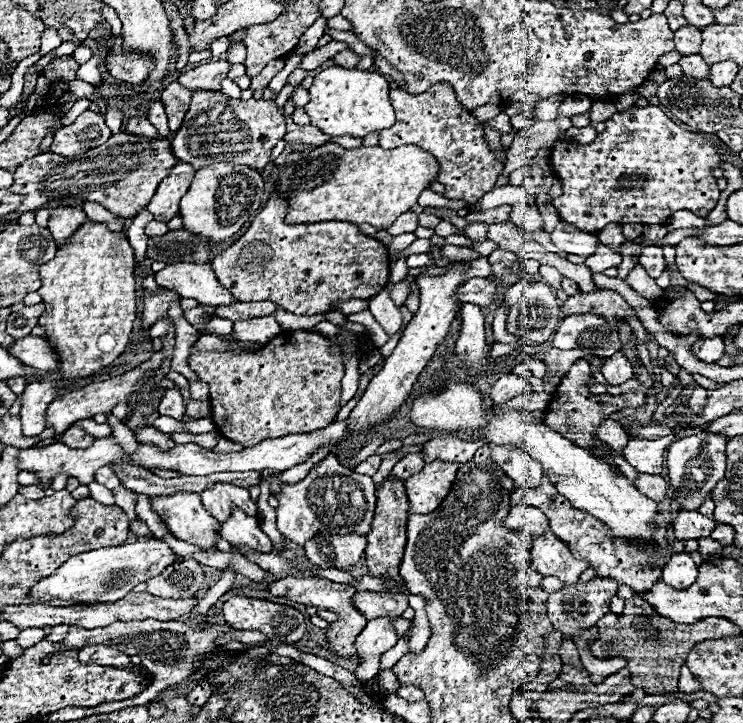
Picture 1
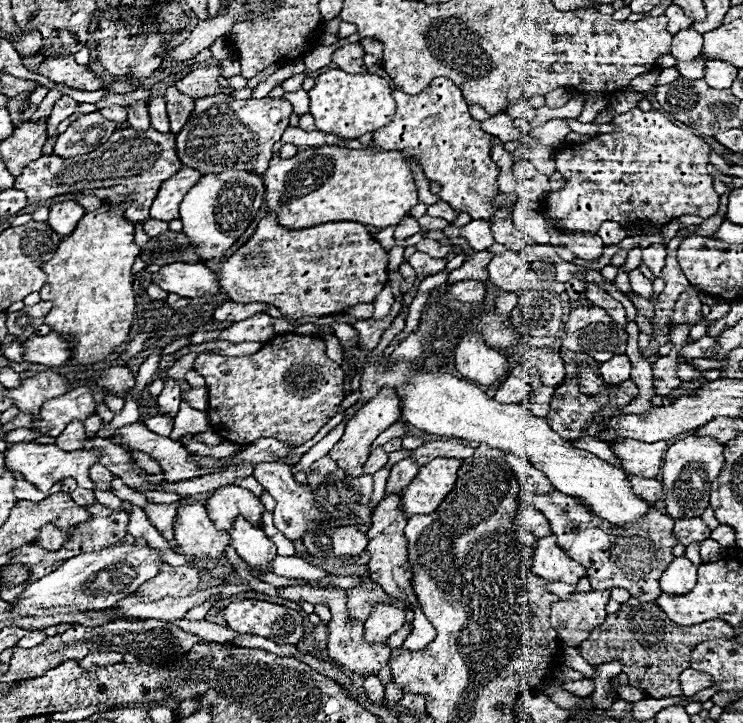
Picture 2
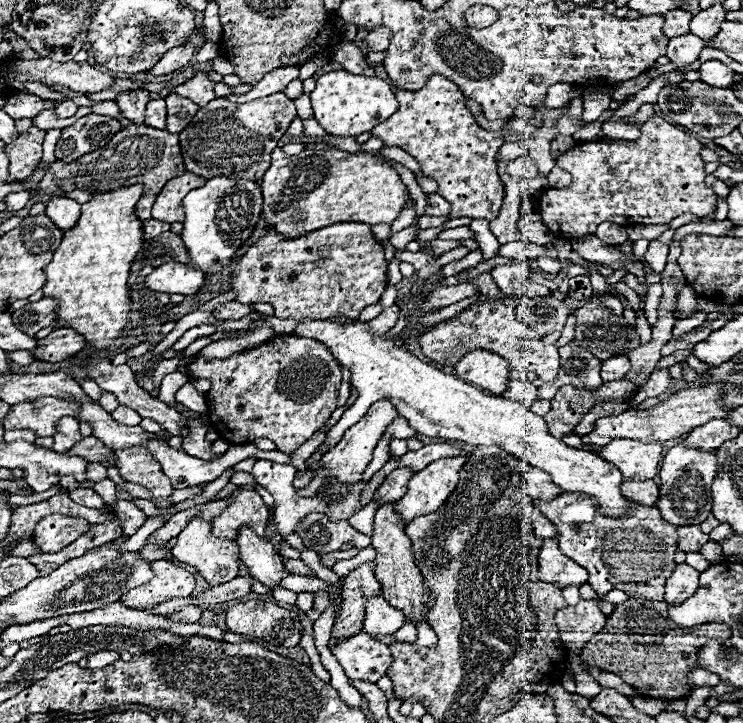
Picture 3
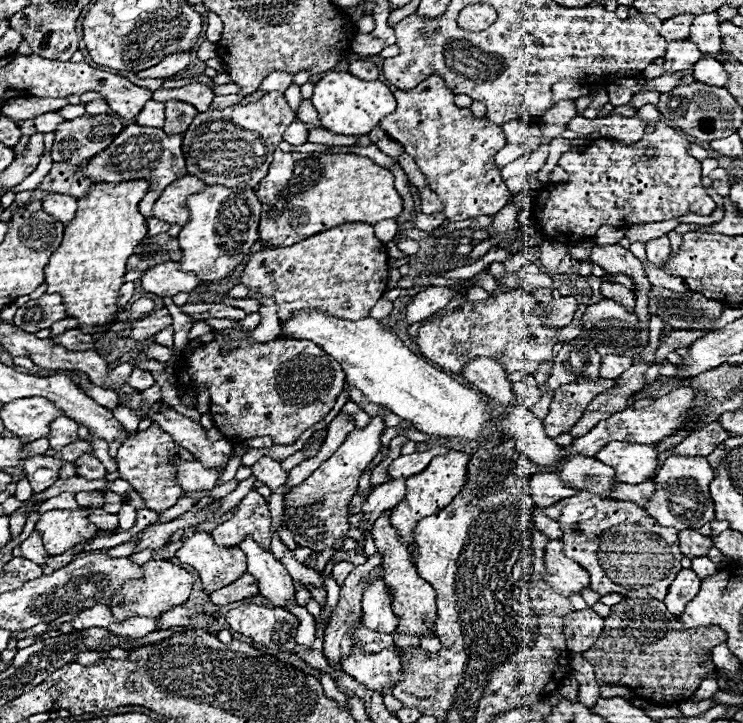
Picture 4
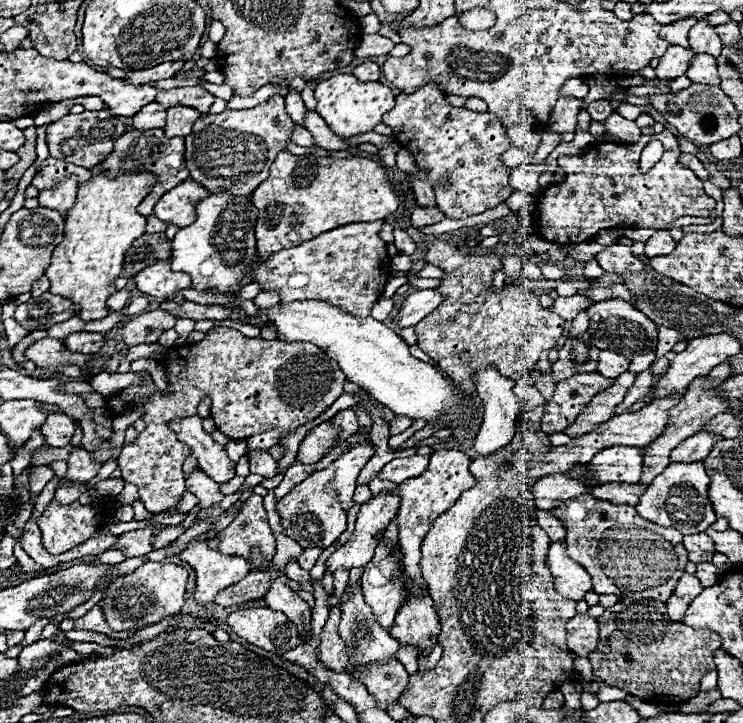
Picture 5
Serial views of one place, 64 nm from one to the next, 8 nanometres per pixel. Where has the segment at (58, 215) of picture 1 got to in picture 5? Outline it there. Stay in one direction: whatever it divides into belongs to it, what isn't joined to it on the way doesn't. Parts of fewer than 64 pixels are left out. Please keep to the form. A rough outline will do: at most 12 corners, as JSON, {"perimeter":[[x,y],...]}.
{"perimeter":[[70,174],[56,188],[42,190],[40,206],[66,216],[78,194],[78,178]]}

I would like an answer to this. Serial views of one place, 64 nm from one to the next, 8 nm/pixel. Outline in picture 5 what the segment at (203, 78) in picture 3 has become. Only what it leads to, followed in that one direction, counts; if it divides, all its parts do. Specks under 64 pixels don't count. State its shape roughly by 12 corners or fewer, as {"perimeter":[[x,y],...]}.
{"perimeter":[[200,86],[160,90],[164,108],[192,106],[208,114],[214,96]]}

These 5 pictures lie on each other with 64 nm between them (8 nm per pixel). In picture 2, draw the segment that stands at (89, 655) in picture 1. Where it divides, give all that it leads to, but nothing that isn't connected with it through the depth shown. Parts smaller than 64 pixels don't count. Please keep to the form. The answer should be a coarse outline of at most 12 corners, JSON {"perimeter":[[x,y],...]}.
{"perimeter":[[92,652],[78,664],[82,668],[122,662],[118,652]]}

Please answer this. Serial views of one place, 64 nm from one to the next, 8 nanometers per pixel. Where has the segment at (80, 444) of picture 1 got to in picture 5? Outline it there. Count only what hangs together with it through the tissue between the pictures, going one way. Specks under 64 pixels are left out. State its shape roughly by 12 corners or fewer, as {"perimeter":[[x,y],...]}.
{"perimeter":[[50,414],[40,432],[48,446],[64,448],[74,434],[74,420]]}

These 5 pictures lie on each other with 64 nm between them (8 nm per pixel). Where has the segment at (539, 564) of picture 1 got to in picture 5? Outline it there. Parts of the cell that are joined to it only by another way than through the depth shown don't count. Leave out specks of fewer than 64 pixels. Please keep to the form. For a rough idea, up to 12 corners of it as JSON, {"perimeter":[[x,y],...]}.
{"perimeter":[[550,544],[548,564],[556,590],[582,600],[592,592],[590,574]]}

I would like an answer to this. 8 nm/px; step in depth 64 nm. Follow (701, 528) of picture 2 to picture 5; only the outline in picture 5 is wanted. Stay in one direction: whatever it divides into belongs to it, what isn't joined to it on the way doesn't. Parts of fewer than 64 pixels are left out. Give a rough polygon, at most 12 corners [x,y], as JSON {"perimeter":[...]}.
{"perimeter":[[706,534],[684,536],[694,564],[712,562],[714,542]]}

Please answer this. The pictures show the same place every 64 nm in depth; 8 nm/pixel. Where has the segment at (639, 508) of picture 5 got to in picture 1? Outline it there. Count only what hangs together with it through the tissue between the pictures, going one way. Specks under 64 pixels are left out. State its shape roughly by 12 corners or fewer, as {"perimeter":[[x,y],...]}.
{"perimeter":[[700,432],[668,448],[668,496],[698,510],[724,478],[726,438]]}

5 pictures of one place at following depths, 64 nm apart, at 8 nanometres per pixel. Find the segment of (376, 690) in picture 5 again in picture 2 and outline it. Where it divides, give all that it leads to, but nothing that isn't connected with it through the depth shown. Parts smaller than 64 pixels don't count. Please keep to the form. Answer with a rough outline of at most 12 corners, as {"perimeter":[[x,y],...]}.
{"perimeter":[[280,588],[288,600],[332,610],[328,654],[354,676],[378,676],[388,646],[364,642],[362,622],[348,624],[346,590]]}

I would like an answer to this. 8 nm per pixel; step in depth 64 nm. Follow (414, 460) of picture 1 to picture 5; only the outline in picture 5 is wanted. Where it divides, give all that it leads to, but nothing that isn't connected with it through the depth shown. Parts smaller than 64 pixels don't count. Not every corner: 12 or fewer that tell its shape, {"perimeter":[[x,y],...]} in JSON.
{"perimeter":[[398,494],[374,496],[360,508],[350,540],[326,560],[326,570],[366,566],[380,534],[396,516]]}

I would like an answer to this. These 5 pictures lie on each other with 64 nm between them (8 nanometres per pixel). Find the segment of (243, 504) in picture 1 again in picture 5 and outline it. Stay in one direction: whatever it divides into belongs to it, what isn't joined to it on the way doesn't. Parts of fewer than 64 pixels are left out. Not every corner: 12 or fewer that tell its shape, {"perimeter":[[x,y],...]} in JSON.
{"perimeter":[[252,494],[238,518],[222,530],[222,554],[248,562],[254,548],[266,562],[276,540],[262,496]]}

